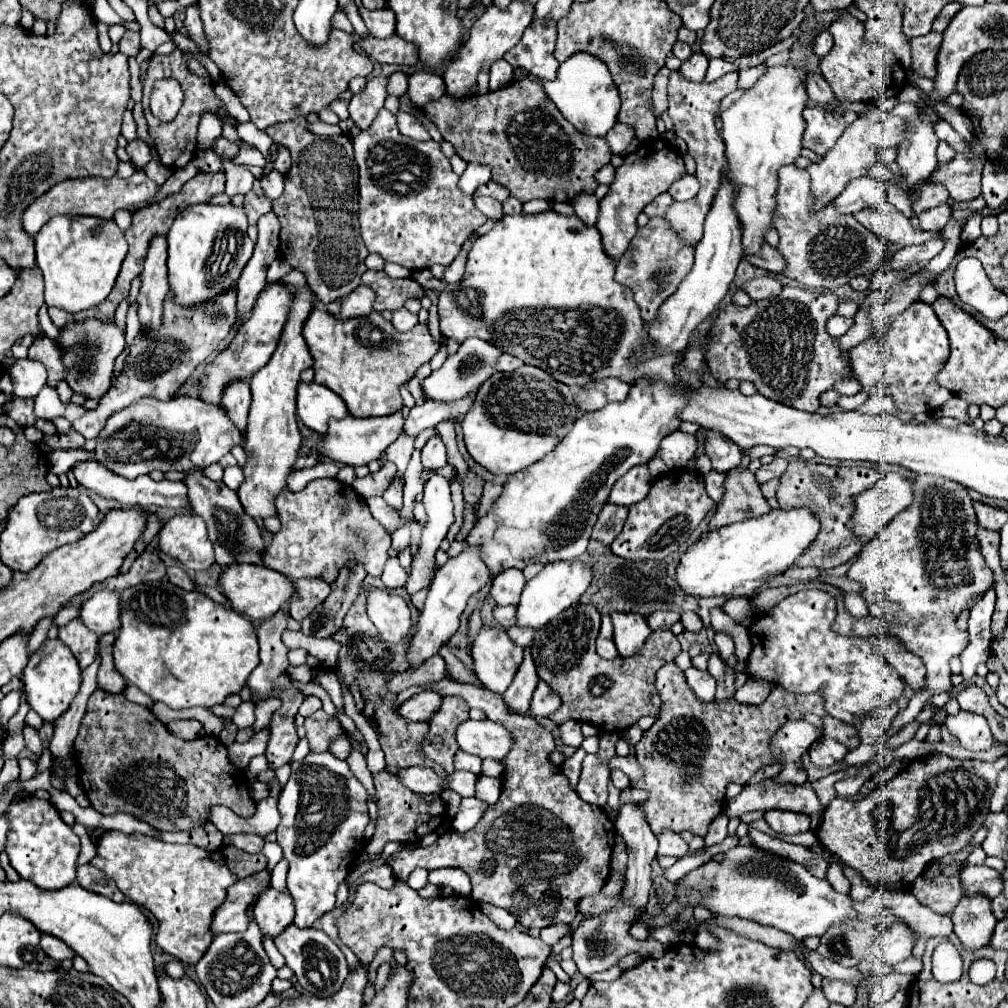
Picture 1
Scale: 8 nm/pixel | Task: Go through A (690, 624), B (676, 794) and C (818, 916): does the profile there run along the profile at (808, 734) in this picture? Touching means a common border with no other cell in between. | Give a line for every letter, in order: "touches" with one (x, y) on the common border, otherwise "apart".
A: apart
B: touches (774, 735)
C: apart

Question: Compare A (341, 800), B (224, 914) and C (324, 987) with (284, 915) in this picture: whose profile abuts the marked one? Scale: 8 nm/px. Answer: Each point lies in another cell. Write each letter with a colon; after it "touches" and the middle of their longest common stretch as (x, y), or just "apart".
A: touches (293, 906)
B: touches (261, 894)
C: touches (282, 930)

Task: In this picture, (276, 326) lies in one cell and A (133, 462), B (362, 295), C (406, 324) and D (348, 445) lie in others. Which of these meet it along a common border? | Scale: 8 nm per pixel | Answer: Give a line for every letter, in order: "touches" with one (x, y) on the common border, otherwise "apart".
A: touches (210, 403)
B: apart
C: apart
D: apart

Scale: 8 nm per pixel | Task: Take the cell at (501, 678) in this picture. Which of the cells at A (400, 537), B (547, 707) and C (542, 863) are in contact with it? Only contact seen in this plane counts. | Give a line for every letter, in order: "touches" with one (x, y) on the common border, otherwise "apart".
A: apart
B: apart
C: touches (489, 689)

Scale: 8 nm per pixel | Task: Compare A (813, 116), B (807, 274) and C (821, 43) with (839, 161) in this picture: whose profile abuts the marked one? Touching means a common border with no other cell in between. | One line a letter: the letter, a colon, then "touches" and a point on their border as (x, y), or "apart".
A: touches (835, 143)
B: touches (812, 196)
C: apart

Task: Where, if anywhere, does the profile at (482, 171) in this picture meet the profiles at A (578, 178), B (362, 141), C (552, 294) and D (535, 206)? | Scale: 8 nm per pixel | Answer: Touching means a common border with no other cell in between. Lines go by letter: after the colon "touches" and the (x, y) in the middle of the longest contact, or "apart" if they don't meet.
A: touches (483, 164)
B: touches (462, 190)
C: apart
D: apart

